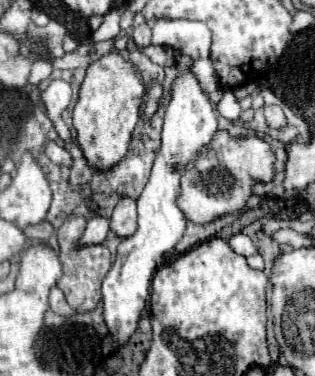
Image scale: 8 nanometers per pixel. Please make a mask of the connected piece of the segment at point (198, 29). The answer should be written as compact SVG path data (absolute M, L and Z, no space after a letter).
M156 21L152 45L166 45L188 57L208 57L212 33L202 21Z

